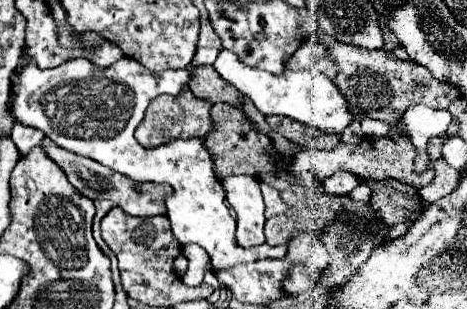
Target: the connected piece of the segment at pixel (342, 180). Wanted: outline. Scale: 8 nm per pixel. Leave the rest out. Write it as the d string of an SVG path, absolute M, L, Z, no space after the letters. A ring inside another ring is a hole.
M337 171L329 179L321 183L323 193L327 195L347 195L351 189L355 189L361 183L361 179L349 171Z

